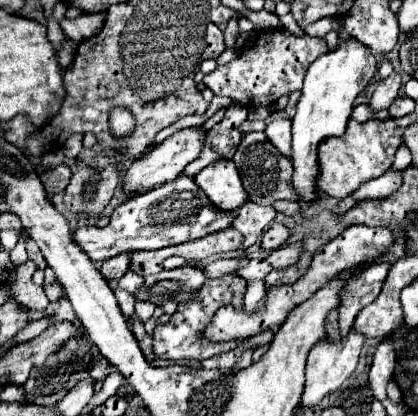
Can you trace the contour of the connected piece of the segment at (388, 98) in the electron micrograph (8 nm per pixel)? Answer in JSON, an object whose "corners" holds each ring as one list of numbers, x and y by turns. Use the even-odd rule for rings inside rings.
{"corners":[[392,72,392,76,388,76,386,80,378,82,374,96,372,96,372,102,370,102,372,110,378,112,382,108,388,108,396,100,396,96,400,94,400,88,402,88,402,78,396,72]]}

